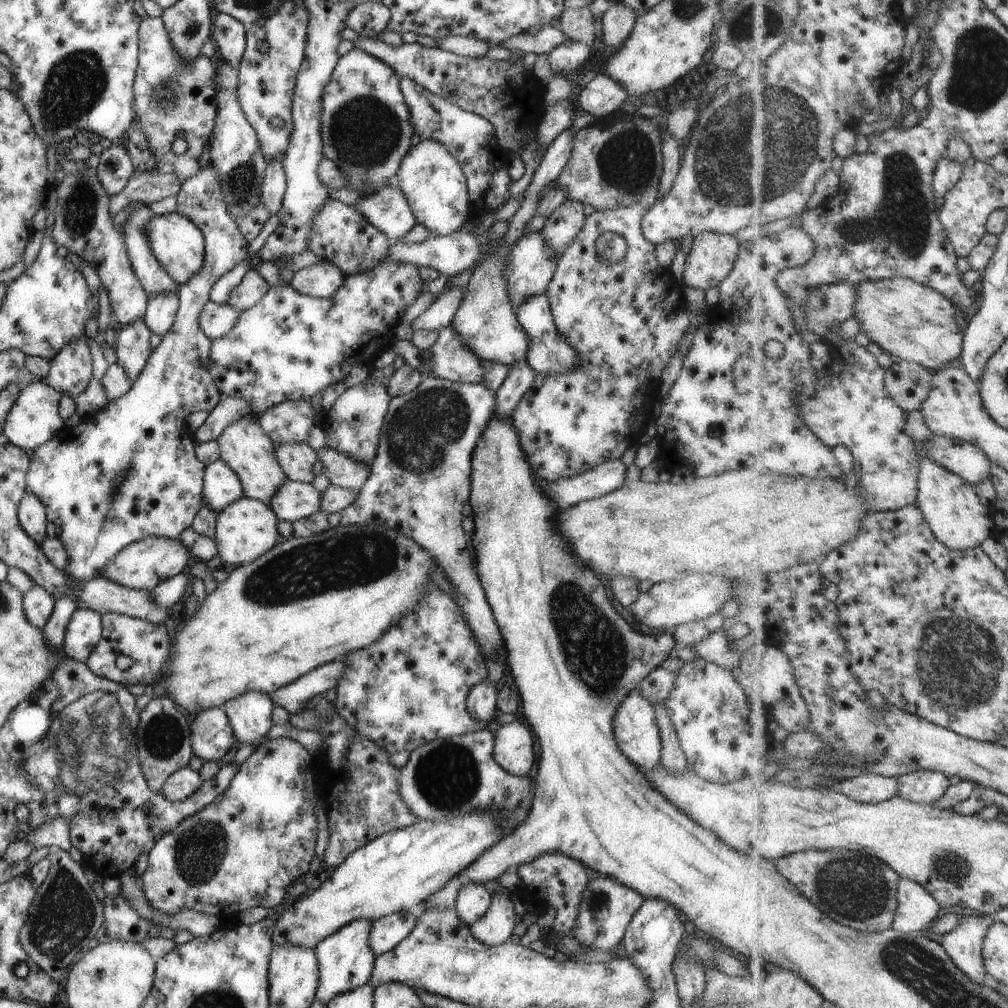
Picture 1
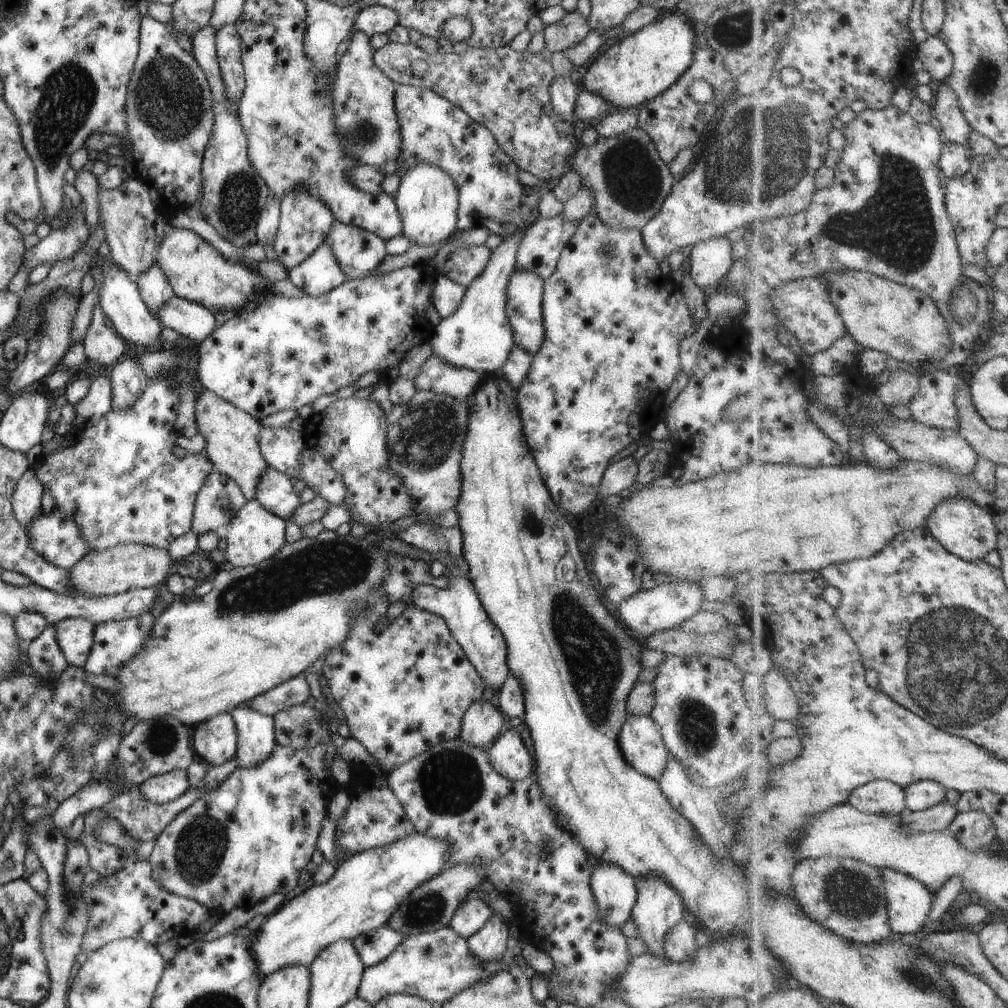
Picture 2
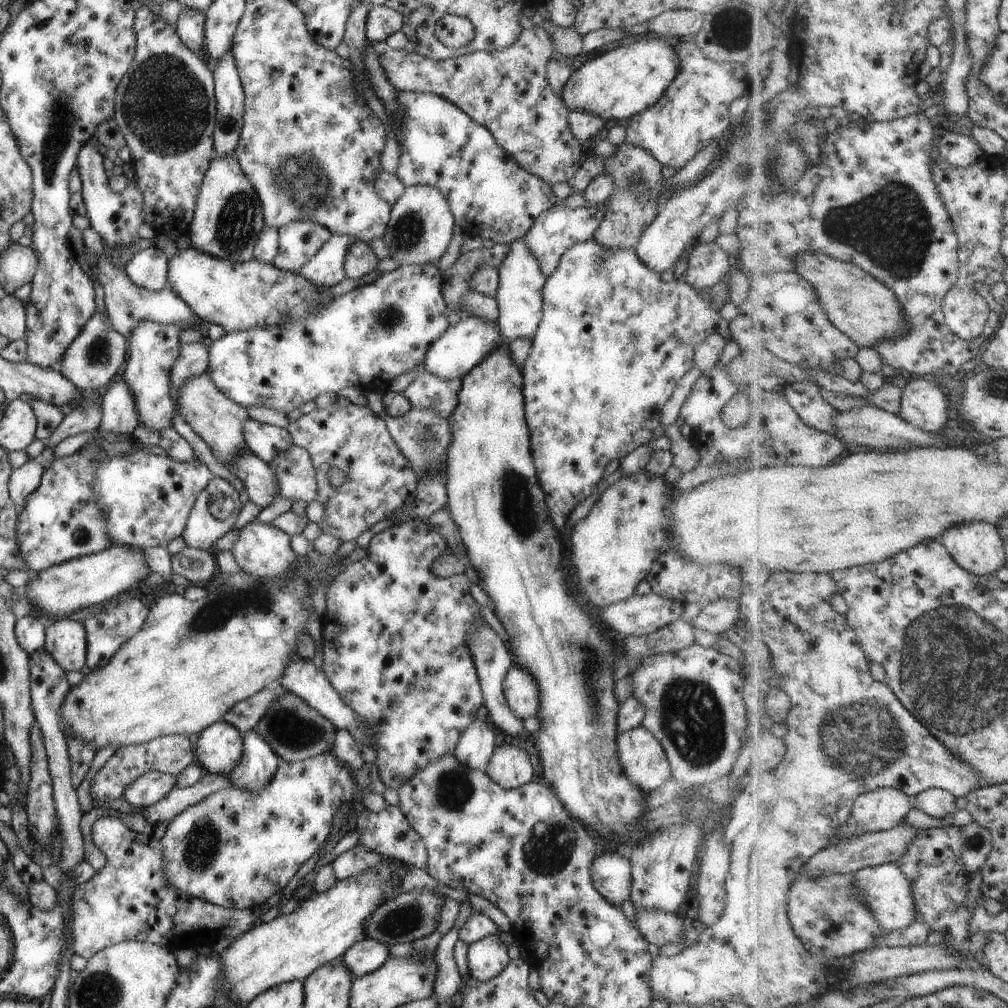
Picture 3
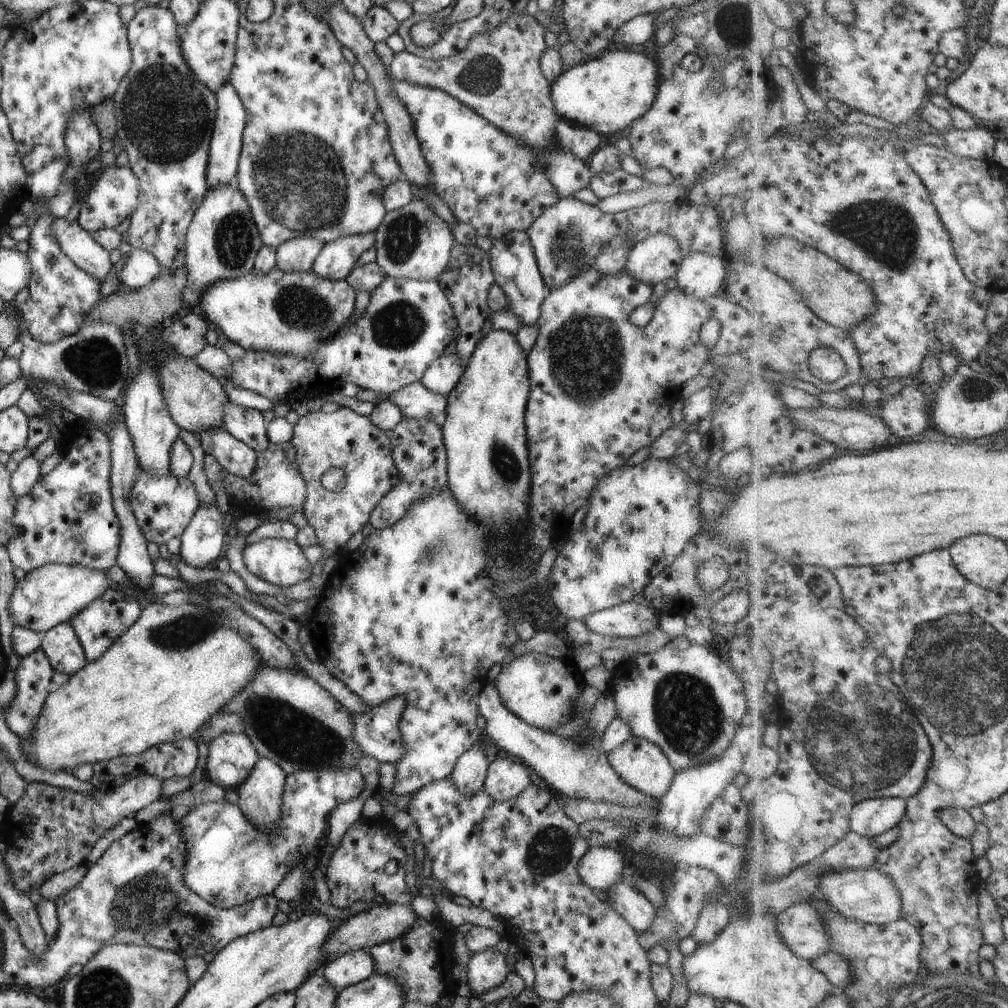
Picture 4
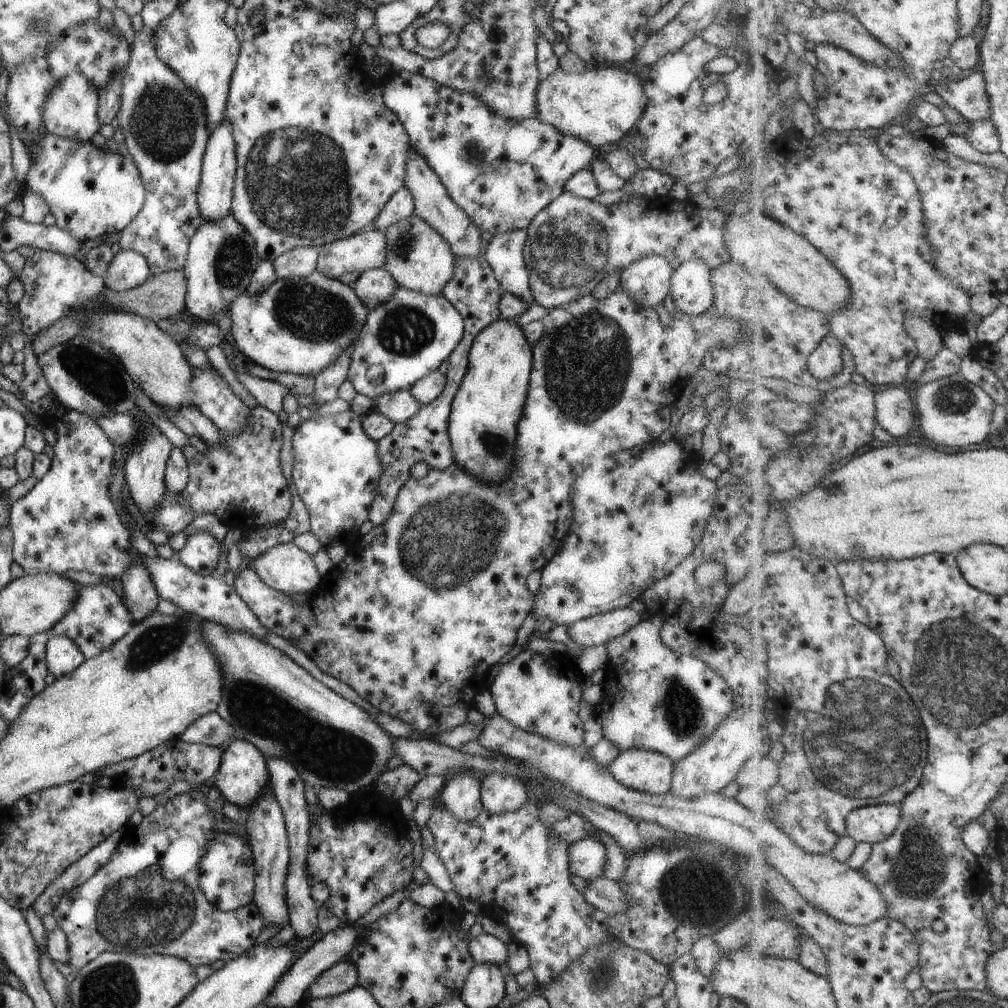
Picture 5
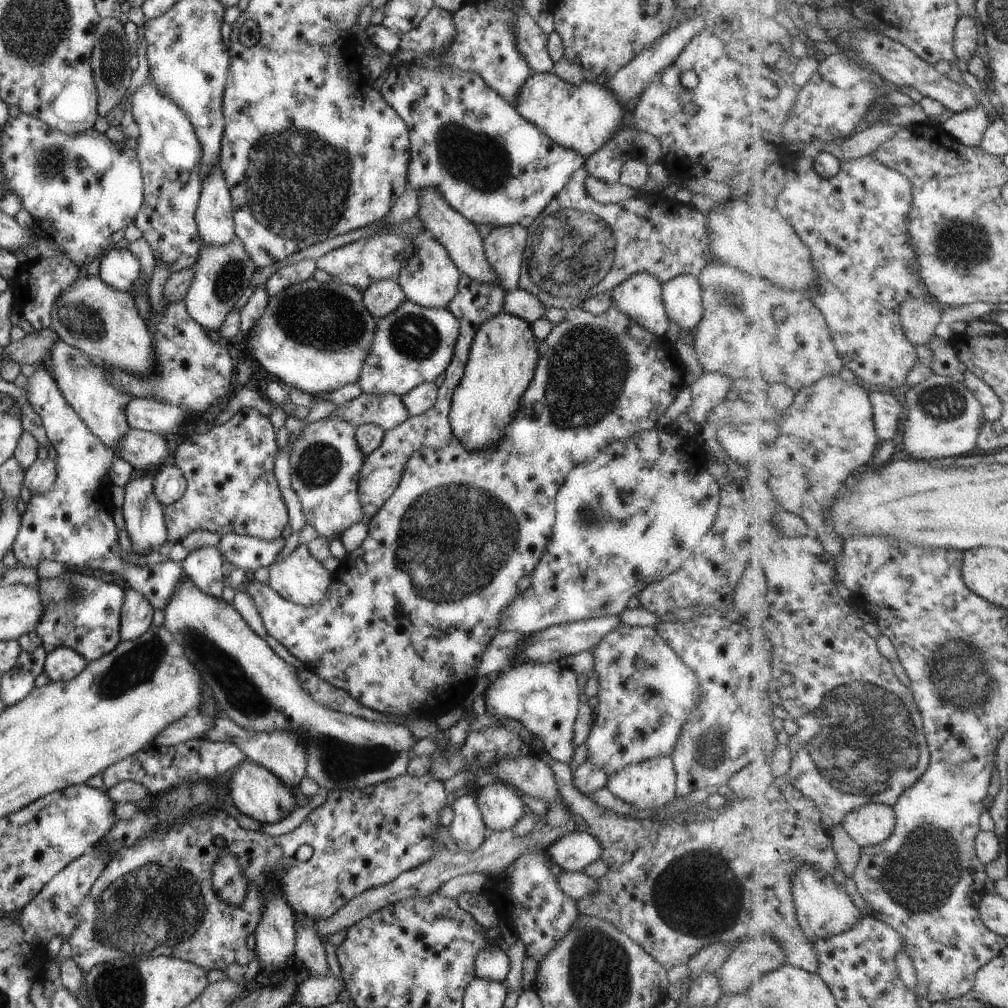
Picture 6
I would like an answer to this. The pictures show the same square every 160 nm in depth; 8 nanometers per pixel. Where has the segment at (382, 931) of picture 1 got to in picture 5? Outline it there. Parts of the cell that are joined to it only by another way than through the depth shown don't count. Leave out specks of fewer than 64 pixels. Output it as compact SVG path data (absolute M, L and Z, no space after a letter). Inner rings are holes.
M337 961L326 968L307 987L306 994L311 999L337 996L356 984L356 966L349 961Z

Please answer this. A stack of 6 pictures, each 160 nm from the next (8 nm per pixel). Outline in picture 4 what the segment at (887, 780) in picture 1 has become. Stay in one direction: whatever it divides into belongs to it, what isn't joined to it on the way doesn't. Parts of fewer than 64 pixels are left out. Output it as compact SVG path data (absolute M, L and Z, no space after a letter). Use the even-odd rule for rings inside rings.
M885 797L859 803L851 815L850 830L872 839L897 828L906 816L907 801L901 797Z

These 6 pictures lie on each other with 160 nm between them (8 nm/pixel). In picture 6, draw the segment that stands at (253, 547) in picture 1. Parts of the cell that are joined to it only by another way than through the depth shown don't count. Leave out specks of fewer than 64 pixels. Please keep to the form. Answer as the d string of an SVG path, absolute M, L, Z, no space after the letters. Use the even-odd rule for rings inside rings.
M305 543L296 548L282 560L272 562L268 566L268 584L279 596L292 603L310 607L312 604L323 601L328 596L327 589L331 580L331 573L324 569L320 561L311 556Z

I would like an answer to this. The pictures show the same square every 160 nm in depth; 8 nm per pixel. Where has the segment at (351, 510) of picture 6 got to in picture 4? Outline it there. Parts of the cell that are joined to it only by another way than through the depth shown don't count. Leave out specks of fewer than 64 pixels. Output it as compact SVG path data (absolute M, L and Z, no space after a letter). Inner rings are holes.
M338 407L331 413L316 411L299 416L288 441L295 449L294 465L306 486L301 511L315 531L316 544L327 554L341 554L345 542L368 522L371 509L397 482L390 440L368 416L355 414L347 407ZM328 468L343 470L345 484L340 490L329 491L320 486L320 475Z

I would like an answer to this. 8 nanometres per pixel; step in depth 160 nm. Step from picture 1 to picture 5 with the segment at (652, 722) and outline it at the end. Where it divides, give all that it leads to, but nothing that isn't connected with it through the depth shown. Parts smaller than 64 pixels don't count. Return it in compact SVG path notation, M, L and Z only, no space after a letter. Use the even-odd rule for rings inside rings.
M647 749L621 751L607 766L609 774L627 788L664 795L670 789L672 760Z

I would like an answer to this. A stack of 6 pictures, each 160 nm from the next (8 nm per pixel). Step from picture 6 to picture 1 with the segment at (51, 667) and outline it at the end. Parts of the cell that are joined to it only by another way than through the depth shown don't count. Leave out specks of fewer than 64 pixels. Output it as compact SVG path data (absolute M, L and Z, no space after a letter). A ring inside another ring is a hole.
M75 609L64 630L62 652L69 659L84 663L102 633L100 614L87 609Z

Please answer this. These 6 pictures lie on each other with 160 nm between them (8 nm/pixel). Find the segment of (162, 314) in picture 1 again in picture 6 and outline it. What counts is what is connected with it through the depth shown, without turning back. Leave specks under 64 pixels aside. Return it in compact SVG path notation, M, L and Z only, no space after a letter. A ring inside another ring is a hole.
M111 246L100 256L98 277L120 291L127 291L140 273L139 261L128 249Z

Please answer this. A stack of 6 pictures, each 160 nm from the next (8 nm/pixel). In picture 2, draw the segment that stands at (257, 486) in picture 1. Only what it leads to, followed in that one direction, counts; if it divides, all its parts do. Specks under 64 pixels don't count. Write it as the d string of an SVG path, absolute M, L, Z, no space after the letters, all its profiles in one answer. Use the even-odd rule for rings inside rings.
M201 389L198 392L194 400L193 416L196 429L205 439L203 455L211 461L213 470L231 478L241 489L246 501L253 499L259 475L261 471L267 467L258 445L258 432L261 427L258 420L249 416L246 412L243 412L243 410L239 410L236 406L229 404L226 400L219 398L207 389Z

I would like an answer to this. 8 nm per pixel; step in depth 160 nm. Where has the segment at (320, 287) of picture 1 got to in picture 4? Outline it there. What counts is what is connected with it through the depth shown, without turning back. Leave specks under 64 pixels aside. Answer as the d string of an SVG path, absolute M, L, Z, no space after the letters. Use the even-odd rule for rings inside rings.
M374 232L342 236L323 243L309 271L329 280L343 280L359 255L374 246Z

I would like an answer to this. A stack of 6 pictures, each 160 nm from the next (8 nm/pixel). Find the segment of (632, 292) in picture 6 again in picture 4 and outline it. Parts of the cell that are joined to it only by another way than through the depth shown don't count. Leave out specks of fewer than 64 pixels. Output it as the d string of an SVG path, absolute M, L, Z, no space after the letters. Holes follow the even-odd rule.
M657 233L629 248L624 270L635 280L653 287L671 278L682 258L677 243L666 233Z

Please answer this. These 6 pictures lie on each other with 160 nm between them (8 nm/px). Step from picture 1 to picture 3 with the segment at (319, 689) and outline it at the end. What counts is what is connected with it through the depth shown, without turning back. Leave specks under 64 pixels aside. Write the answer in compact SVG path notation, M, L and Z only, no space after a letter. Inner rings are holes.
M280 685L273 690L263 688L249 698L233 704L219 720L231 724L240 734L245 734L256 726L270 704L286 692Z

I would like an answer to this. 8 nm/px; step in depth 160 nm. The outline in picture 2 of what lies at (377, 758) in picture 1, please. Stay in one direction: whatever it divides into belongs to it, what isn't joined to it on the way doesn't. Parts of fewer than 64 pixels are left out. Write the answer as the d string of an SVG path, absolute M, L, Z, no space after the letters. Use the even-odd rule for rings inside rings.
M351 765L351 779L343 786L350 799L349 806L341 820L333 826L334 841L339 848L349 854L360 853L361 851L388 845L397 839L409 836L416 830L411 821L405 816L403 807L389 790L388 786L377 788L371 783L370 773L364 769L361 772L354 772L354 765Z

